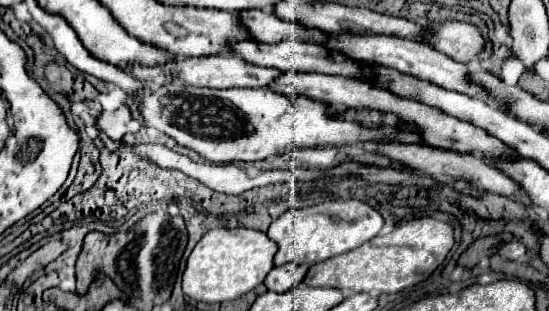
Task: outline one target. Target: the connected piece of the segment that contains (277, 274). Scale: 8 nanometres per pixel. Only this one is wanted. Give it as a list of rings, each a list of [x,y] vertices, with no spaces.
[[[286,263],[282,267],[274,267],[268,277],[266,277],[266,287],[270,291],[288,291],[292,287],[296,287],[298,283],[304,281],[306,277],[306,271],[308,271],[308,265],[294,265],[294,263]]]

